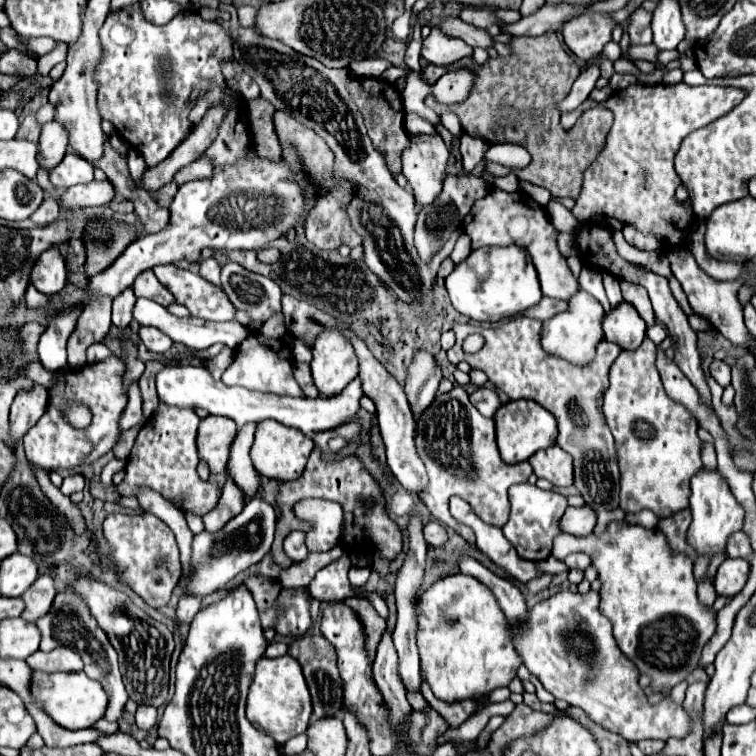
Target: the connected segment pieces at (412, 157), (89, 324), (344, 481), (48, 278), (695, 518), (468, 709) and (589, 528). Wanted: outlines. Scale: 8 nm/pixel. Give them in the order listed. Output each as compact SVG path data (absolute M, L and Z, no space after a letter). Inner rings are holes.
M410 135L410 141L412 141L410 147L404 149L402 153L402 175L412 187L416 205L426 207L442 191L442 179L446 177L446 165L448 165L450 151L440 135Z
M104 297L92 301L80 315L78 327L68 339L68 365L84 367L86 365L86 349L92 343L100 343L110 327L110 307L112 299Z
M318 449L312 451L308 465L304 469L304 473L294 479L294 481L282 481L278 485L278 493L276 493L276 505L280 509L280 517L276 523L276 537L274 537L274 545L272 545L272 559L282 567L290 567L292 559L286 557L286 553L282 551L282 539L290 533L290 531L304 531L307 533L311 524L305 521L298 521L292 513L292 505L300 499L306 497L318 497L318 499L330 499L342 505L344 509L344 523L342 523L342 537L340 537L340 545L348 555L354 553L378 553L378 541L380 541L380 557L386 561L396 559L398 553L402 553L404 547L404 535L400 531L400 527L388 517L386 513L386 501L382 495L382 487L374 481L374 477L368 473L368 469L364 467L364 463L350 455L340 463L322 463L320 461L320 453Z
M58 249L44 251L30 275L30 283L44 295L54 295L66 285L66 263Z
M702 469L698 475L690 481L690 511L692 511L692 523L688 529L688 543L696 551L696 555L720 555L726 553L728 537L736 531L742 531L744 527L744 507L734 499L728 483L718 475L718 471L706 471Z
M422 683L422 695L428 701L428 705L446 719L446 723L450 725L450 729L460 727L470 715L474 715L482 707L474 699L466 699L466 701L458 701L458 703L448 705L448 703L444 703L440 699L434 699L434 695L432 695L432 691L430 691L430 687L426 683Z
M590 505L568 507L564 517L560 519L560 527L564 533L576 535L576 537L590 535L596 527L596 511Z

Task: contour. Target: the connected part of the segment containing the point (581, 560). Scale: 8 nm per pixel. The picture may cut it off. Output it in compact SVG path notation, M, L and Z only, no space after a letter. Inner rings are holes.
M572 553L564 559L564 563L568 565L568 569L580 569L584 571L590 565L590 557L586 553Z

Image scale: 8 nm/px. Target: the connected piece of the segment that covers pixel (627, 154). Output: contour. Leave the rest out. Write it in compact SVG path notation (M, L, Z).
M684 81L678 85L630 85L624 91L614 93L608 101L604 101L600 107L606 107L614 113L614 125L606 137L604 149L598 153L596 161L584 171L584 181L580 195L576 199L576 205L572 207L574 217L580 223L586 223L592 219L594 213L602 213L608 217L616 217L622 223L632 223L644 233L654 233L660 239L664 239L670 247L676 247L678 243L684 243L688 237L690 225L692 225L692 211L684 207L684 203L674 199L676 185L680 183L680 177L674 171L674 155L680 149L680 143L686 135L692 131L698 131L712 123L714 119L720 119L728 111L732 111L740 101L744 99L744 91L738 87L690 87Z

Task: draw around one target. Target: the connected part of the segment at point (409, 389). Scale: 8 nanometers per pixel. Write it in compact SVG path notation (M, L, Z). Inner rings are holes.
M418 351L414 355L414 363L408 369L408 381L404 387L414 415L420 415L434 401L440 379L442 373L434 359L428 353Z

